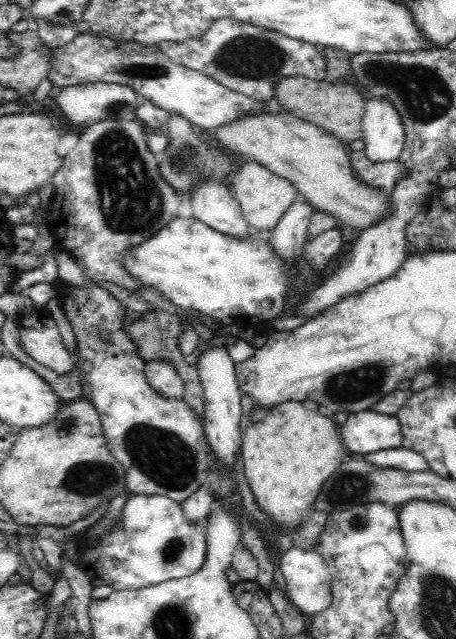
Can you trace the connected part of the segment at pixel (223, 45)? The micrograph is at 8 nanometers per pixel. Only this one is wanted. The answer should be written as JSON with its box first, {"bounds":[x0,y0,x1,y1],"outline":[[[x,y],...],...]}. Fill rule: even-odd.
{"bounds":[158,17,326,101],"outline":[[[222,17],[214,21],[208,31],[198,37],[188,37],[186,41],[162,41],[158,49],[170,58],[172,63],[199,71],[216,83],[258,101],[273,98],[273,89],[279,79],[302,76],[314,81],[325,80],[326,60],[313,43],[292,39],[281,32],[272,31]]]}

